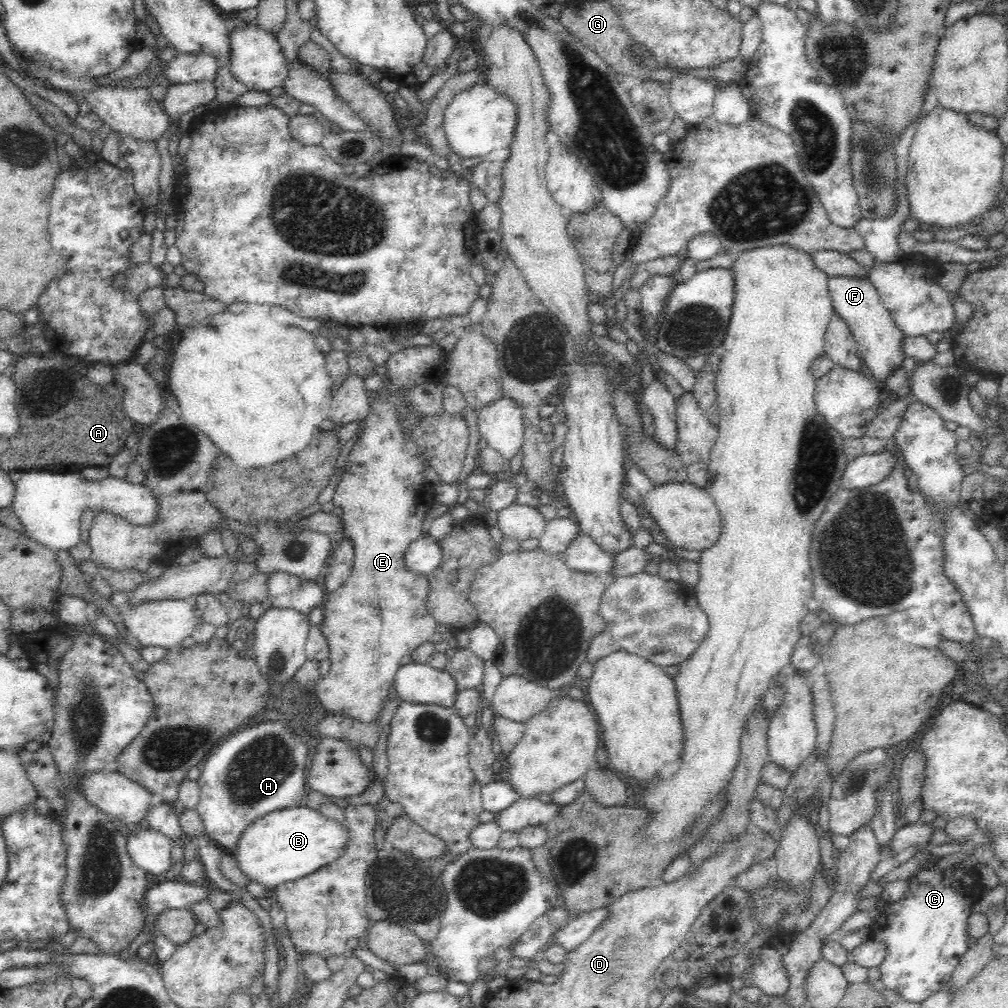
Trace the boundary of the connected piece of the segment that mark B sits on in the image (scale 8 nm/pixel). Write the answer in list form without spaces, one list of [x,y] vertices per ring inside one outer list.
[[[300,804],[298,807],[280,809],[268,812],[264,816],[258,816],[240,832],[234,848],[228,848],[224,851],[234,859],[239,870],[250,882],[256,882],[258,885],[273,891],[280,884],[309,876],[314,870],[334,862],[344,852],[346,844],[348,844],[348,828],[346,825],[328,819],[319,810],[310,809]]]

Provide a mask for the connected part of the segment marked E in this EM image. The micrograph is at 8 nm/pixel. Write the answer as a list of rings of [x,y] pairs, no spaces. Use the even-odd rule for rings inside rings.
[[[438,341],[428,345],[404,347],[388,356],[380,369],[385,380],[384,388],[376,390],[374,398],[369,398],[369,416],[358,421],[358,439],[350,450],[346,467],[332,498],[334,505],[342,509],[344,540],[352,542],[355,556],[350,578],[338,590],[326,595],[322,604],[323,619],[318,626],[328,643],[330,668],[327,674],[319,678],[314,688],[326,710],[346,715],[364,724],[373,723],[382,715],[389,688],[401,666],[402,656],[414,652],[436,633],[437,622],[424,606],[430,586],[427,575],[410,573],[404,567],[406,550],[414,540],[426,534],[423,522],[426,511],[434,502],[434,484],[424,477],[428,458],[425,458],[422,447],[412,437],[412,430],[424,416],[404,401],[403,392],[428,381],[439,381],[446,359],[446,353],[438,345]]]

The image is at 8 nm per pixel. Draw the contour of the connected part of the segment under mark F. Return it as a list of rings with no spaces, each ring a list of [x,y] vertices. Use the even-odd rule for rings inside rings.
[[[829,276],[828,293],[832,301],[832,310],[846,321],[854,340],[858,343],[859,354],[866,368],[878,380],[886,380],[894,368],[900,368],[905,359],[902,355],[901,342],[904,333],[896,326],[879,297],[877,288],[868,276]]]

